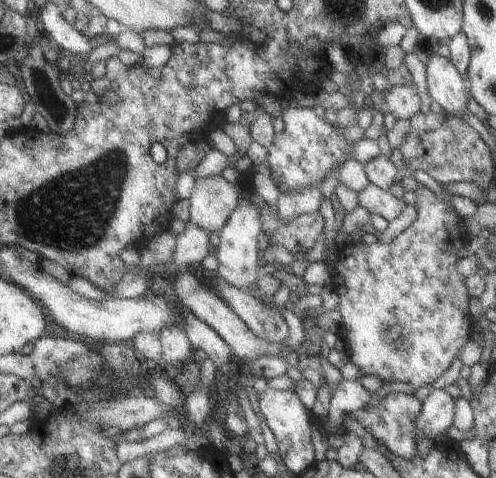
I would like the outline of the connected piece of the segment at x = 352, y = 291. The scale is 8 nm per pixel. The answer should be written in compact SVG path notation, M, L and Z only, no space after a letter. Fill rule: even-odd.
M418 185L414 193L416 197L414 205L417 211L417 218L414 218L415 220L413 220L405 230L399 232L399 234L397 234L392 240L383 244L378 241L366 244L359 240L350 240L340 246L337 262L332 269L333 271L331 271L331 287L335 289L338 295L337 310L339 310L341 315L341 331L339 334L340 339L345 343L345 346L347 346L349 356L348 361L351 362L353 366L357 366L363 374L375 376L375 378L379 378L379 380L407 382L407 384L411 384L411 386L417 389L421 388L421 386L431 384L431 382L433 382L442 372L449 368L451 362L455 359L457 352L459 352L459 348L471 338L471 318L467 309L469 297L471 296L469 296L464 285L465 277L462 274L459 274L455 267L456 262L461 259L463 254L457 252L455 249L453 236L451 236L449 230L455 230L455 238L457 238L457 242L463 240L464 244L467 244L467 240L471 239L471 231L473 227L472 223L463 217L461 218L461 216L455 212L455 208L453 208L450 201L446 201L440 196L434 194L431 190L425 188L425 186ZM391 324L397 324L397 326L401 326L401 328L407 328L407 334L401 338L401 344L399 344L399 346L397 346L395 342L387 342L387 340L383 340L383 332L385 332Z

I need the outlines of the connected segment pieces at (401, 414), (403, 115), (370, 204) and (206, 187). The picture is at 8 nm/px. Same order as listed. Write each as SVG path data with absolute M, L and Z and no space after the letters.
M390 392L380 400L377 400L375 406L371 408L362 408L351 413L347 413L352 420L355 420L359 426L371 434L371 438L383 444L391 454L403 460L409 460L414 455L413 432L411 432L411 422L415 420L415 416L419 412L422 403L413 396L413 394L405 394L401 392Z
M412 84L390 85L384 94L382 108L390 120L407 120L419 111L419 95Z
M367 184L363 190L357 192L357 204L371 214L377 214L387 221L395 218L405 205L400 198L395 198L389 190L381 190L374 184Z
M217 176L199 178L187 197L187 216L195 226L218 232L238 202L238 188Z

